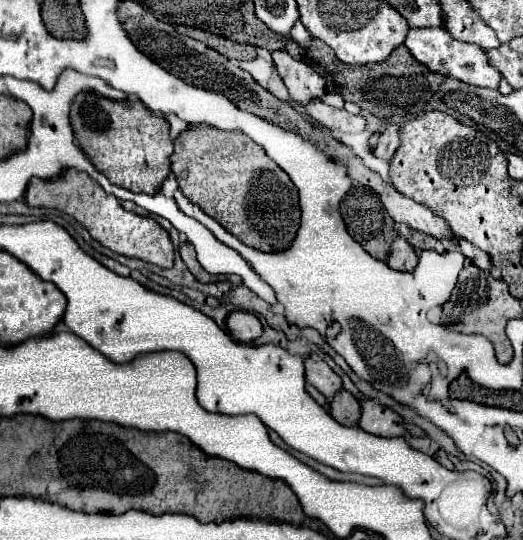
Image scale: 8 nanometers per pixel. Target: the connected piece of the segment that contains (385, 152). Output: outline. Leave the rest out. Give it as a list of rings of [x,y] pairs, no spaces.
[[[387,122],[385,126],[387,126],[387,128],[385,128],[385,132],[381,134],[379,144],[377,144],[377,148],[373,150],[373,154],[375,154],[377,158],[389,162],[389,160],[393,158],[395,150],[399,148],[399,126],[397,126],[395,122]]]

